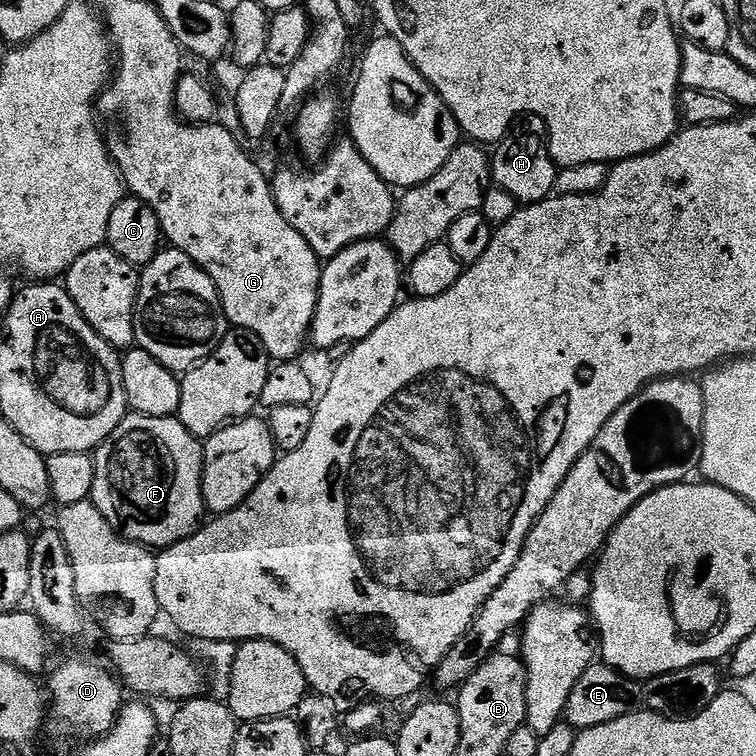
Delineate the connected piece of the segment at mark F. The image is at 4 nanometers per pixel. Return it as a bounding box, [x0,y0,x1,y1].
[90,416,206,550]

